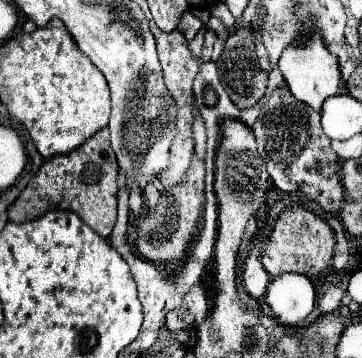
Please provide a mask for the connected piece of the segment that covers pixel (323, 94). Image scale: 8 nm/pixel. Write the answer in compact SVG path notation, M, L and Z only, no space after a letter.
M313 33L311 39L307 39L303 45L297 47L289 47L285 49L285 53L279 59L279 71L283 73L291 93L307 103L309 107L313 107L315 111L321 111L321 105L327 97L331 95L339 95L343 91L343 83L341 83L341 69L339 69L339 61L337 57L333 57L327 47L321 41L319 33Z

